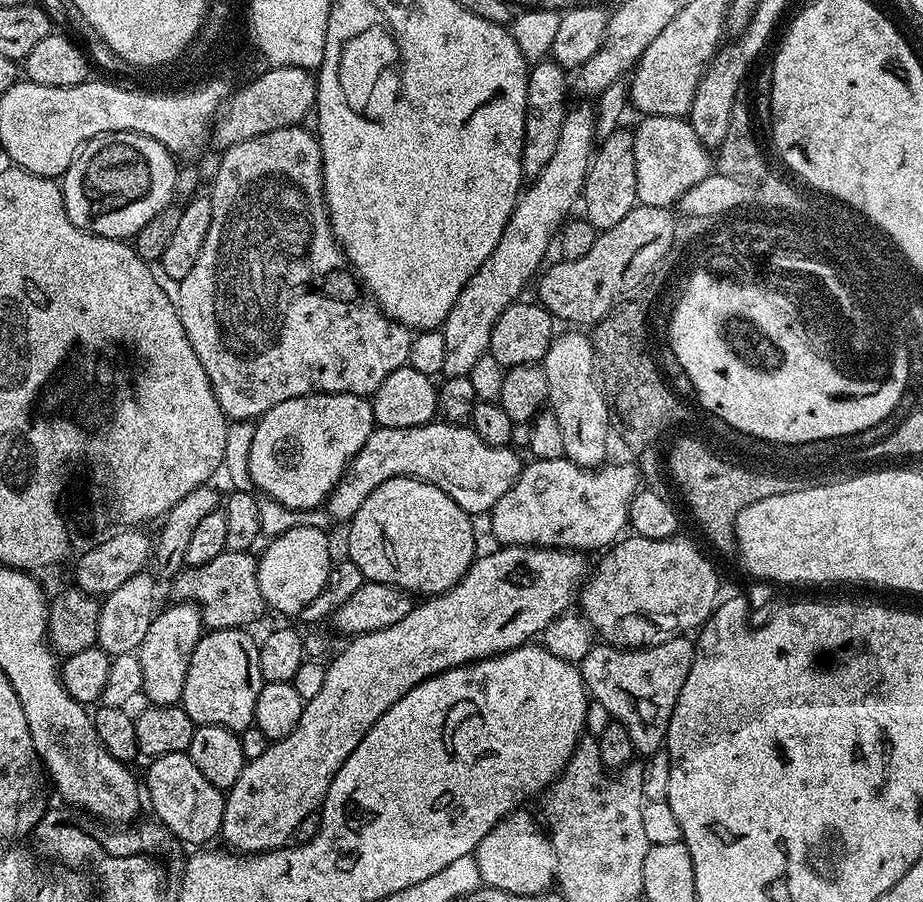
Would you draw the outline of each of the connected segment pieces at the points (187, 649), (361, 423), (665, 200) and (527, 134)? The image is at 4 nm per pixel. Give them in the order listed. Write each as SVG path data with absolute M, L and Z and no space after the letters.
M187 602L173 603L173 608L165 612L157 611L150 622L150 630L146 630L146 638L142 638L138 649L140 665L142 666L142 686L140 691L143 699L148 699L149 705L180 704L180 695L186 686L186 670L190 666L190 658L194 654L194 646L198 646L202 635L202 614L195 605Z
M311 392L308 396L286 398L255 421L254 440L250 448L249 472L255 487L265 497L277 500L289 509L319 509L325 503L341 473L362 450L370 438L374 421L371 399L345 392Z
M644 116L641 124L634 128L634 162L636 163L637 201L646 206L658 206L671 209L679 201L680 196L690 190L702 178L710 174L710 152L700 141L687 119L678 116Z
M545 58L540 63L533 63L528 73L528 85L526 86L526 114L524 115L524 141L522 142L522 158L520 166L523 175L535 178L546 170L546 162L554 158L554 150L558 150L558 134L562 134L562 122L566 115L564 108L564 94L570 90L569 81L566 79L565 69L551 59Z

